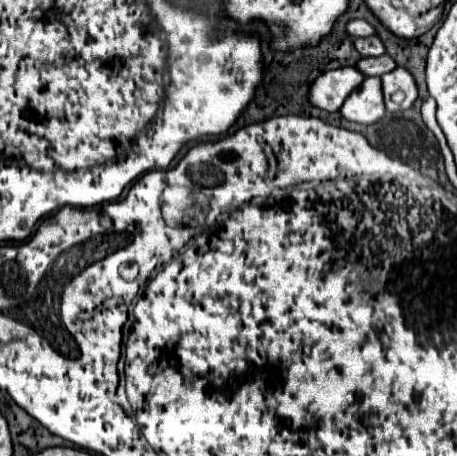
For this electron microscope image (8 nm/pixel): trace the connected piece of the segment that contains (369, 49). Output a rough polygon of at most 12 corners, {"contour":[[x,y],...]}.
{"contour":[[377,36],[355,38],[361,56],[385,54]]}

